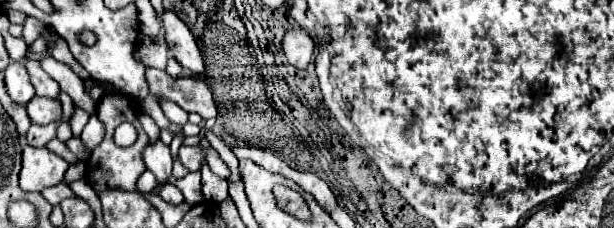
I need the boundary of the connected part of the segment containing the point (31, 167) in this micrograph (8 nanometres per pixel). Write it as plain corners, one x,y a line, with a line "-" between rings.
31,147
23,149
23,169
19,175
19,185
23,191
43,191
63,181
69,163
47,147

